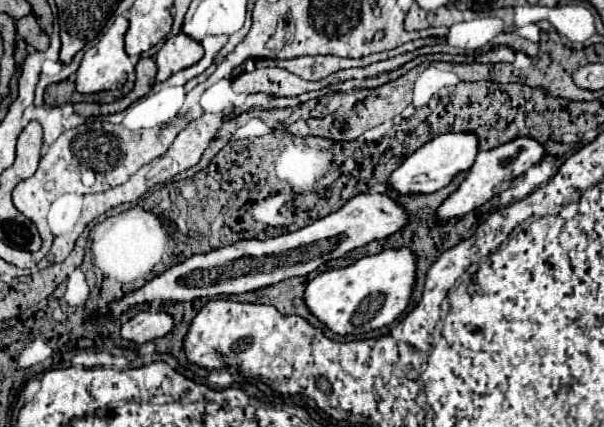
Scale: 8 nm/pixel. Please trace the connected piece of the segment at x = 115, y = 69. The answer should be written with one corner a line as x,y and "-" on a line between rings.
118,16
116,22
112,24
112,28
98,42
98,46
86,50
82,64
76,72
76,90
80,94
94,94
94,92
102,92
102,90
118,90
118,88
124,86
128,76
134,72
134,64
124,50
126,30
128,30
128,20
124,16

